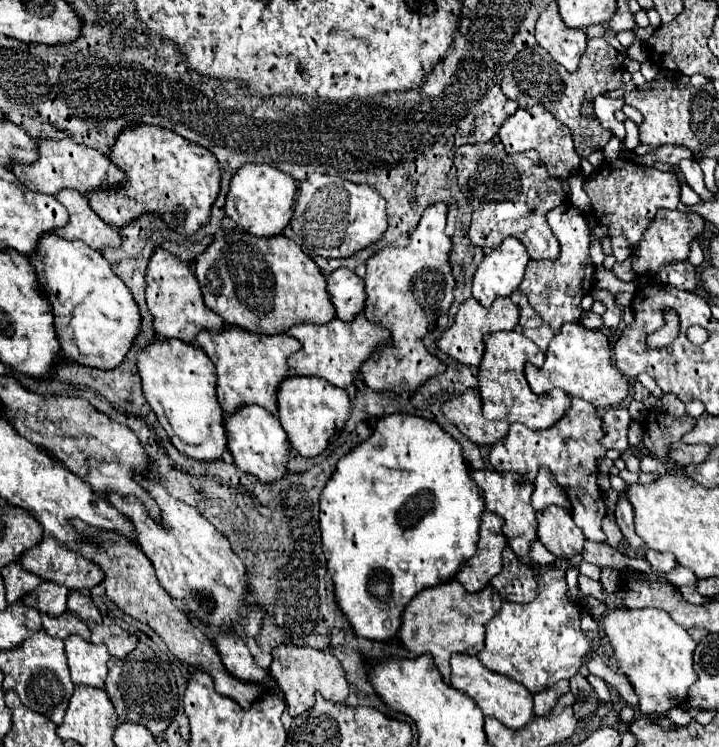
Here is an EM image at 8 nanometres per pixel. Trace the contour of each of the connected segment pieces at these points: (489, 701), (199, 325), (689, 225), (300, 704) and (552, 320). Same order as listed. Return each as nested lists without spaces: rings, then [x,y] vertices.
[[[453,654],[451,668],[451,686],[469,694],[485,716],[493,716],[513,730],[519,730],[533,720],[533,694],[529,694],[529,690],[525,690],[525,686],[521,686],[519,682],[513,682],[503,674],[493,674],[491,670],[485,670],[479,658],[469,654]]]
[[[155,246],[153,254],[149,258],[149,266],[147,266],[147,274],[145,274],[145,294],[147,294],[147,306],[149,312],[153,316],[153,326],[155,332],[159,334],[159,338],[179,338],[183,342],[189,344],[197,344],[195,336],[199,330],[209,328],[209,330],[221,330],[223,328],[223,318],[213,314],[213,310],[209,310],[205,306],[199,282],[193,274],[193,270],[189,268],[187,262],[183,262],[181,258],[177,258],[175,254],[171,254],[169,250]]]
[[[657,210],[655,220],[645,230],[641,242],[635,248],[633,256],[633,270],[637,274],[655,274],[663,264],[675,260],[687,260],[689,256],[689,242],[699,236],[703,230],[703,218],[699,214],[681,212],[681,210]]]
[[[281,644],[271,654],[273,654],[271,676],[275,678],[279,690],[283,692],[287,700],[287,710],[293,718],[313,708],[315,692],[321,692],[331,702],[345,702],[349,694],[349,684],[343,666],[337,662],[333,654],[307,646],[295,646],[295,644]]]
[[[563,202],[561,206],[549,210],[547,222],[559,240],[561,254],[557,260],[531,260],[519,290],[527,296],[529,304],[551,328],[551,332],[557,334],[565,322],[579,322],[583,314],[581,298],[593,290],[595,266],[589,256],[589,226],[571,202]]]

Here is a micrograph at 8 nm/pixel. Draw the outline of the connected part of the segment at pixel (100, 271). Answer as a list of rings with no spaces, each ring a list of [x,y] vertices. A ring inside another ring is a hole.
[[[53,232],[39,238],[37,250],[29,256],[33,266],[41,266],[41,280],[47,294],[55,294],[63,306],[63,324],[57,328],[57,340],[65,358],[93,368],[115,368],[129,352],[139,332],[139,308],[129,288],[115,276],[111,264],[99,250],[83,242],[69,242]]]

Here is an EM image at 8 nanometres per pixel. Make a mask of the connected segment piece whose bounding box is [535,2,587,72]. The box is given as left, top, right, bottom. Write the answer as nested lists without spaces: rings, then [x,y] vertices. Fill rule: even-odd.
[[[551,2],[547,10],[539,16],[535,38],[537,44],[543,46],[553,56],[553,60],[563,64],[569,72],[577,70],[579,58],[587,48],[585,32],[565,26],[565,22],[561,22],[555,2]]]

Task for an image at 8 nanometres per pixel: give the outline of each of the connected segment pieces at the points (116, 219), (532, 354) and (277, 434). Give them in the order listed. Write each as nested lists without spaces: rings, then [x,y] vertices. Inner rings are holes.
[[[141,124],[127,126],[125,132],[117,136],[109,158],[125,172],[125,186],[121,186],[121,190],[93,190],[93,194],[85,194],[89,206],[107,224],[123,226],[143,212],[157,212],[173,230],[193,234],[207,222],[221,180],[219,162],[209,150],[161,126]]]
[[[517,330],[497,332],[485,338],[485,354],[479,364],[479,374],[477,374],[479,392],[483,398],[483,416],[487,420],[521,422],[529,430],[545,430],[553,426],[565,414],[565,410],[569,408],[569,394],[565,394],[563,390],[551,390],[549,394],[533,394],[523,372],[527,358],[537,368],[541,368],[545,362],[543,350]]]
[[[245,406],[241,414],[233,414],[233,418],[223,418],[223,424],[227,432],[227,448],[233,454],[239,470],[249,472],[263,482],[277,480],[281,478],[281,474],[285,474],[291,446],[275,414],[269,414],[269,410],[261,410],[261,406]]]

